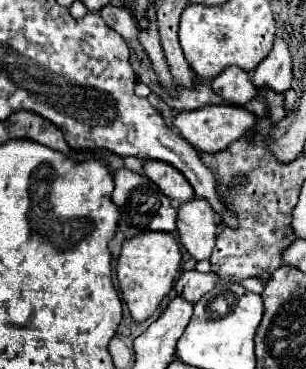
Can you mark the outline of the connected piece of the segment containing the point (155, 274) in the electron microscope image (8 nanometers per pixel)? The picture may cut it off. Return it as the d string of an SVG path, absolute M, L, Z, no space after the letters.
M142 232L140 236L134 236L132 240L126 240L122 244L122 252L116 266L118 286L136 322L148 320L158 310L160 302L168 296L168 292L172 290L174 278L180 272L180 260L182 260L182 254L172 234Z

